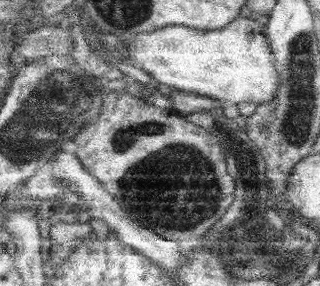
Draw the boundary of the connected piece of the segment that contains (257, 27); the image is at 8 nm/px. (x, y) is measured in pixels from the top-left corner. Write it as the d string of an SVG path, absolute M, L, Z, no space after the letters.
M239 17L223 29L203 31L191 27L167 27L161 31L135 36L130 41L128 55L139 62L139 66L159 84L172 90L197 93L199 96L217 99L226 104L264 103L277 99L281 89L281 72L277 70L277 57L273 52L271 39L267 34L267 25L256 20Z

